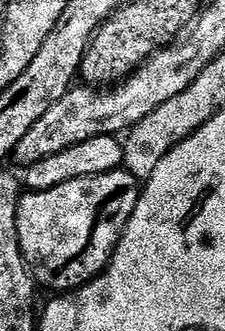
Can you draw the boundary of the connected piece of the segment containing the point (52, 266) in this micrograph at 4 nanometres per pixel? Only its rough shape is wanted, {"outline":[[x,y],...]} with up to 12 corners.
{"outline":[[121,168],[25,193],[28,273],[52,292],[103,274],[138,204]]}

